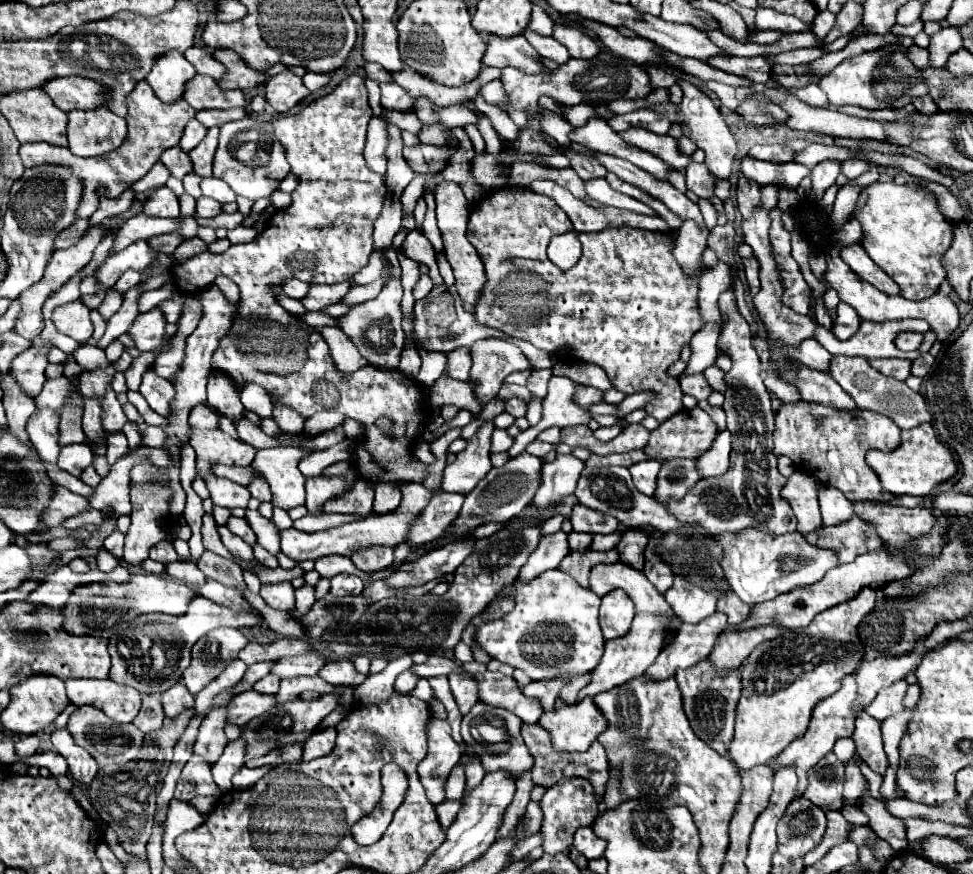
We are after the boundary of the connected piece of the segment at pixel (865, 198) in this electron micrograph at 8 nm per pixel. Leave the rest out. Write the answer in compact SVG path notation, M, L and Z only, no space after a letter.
M875 182L861 190L861 202L857 202L857 220L863 226L861 246L869 254L869 258L893 278L893 282L901 288L901 296L907 300L923 300L937 292L939 284L945 280L945 268L941 266L941 258L951 246L953 232L951 224L943 220L937 210L935 198L915 186L899 186L895 182Z

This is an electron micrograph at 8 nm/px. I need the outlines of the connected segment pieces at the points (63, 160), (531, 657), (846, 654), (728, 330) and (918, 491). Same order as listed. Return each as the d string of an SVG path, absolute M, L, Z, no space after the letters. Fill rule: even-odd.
M141 80L133 88L133 92L125 98L125 104L127 104L125 120L127 120L129 134L117 150L113 150L105 156L95 156L95 158L79 158L75 154L65 154L65 150L57 150L57 154L49 154L49 158L57 158L57 164L69 166L69 170L73 170L73 174L77 174L77 178L81 178L83 196L81 196L81 206L77 206L77 218L89 218L97 210L97 206L99 206L97 188L99 186L107 188L109 198L117 198L133 182L141 180L151 170L151 166L159 160L163 150L179 144L185 124L195 116L195 110L185 100L179 100L175 104L161 102L145 80Z
M555 568L537 574L529 582L515 582L511 598L515 606L509 614L475 630L475 640L491 658L521 668L533 682L561 674L587 674L599 664L605 638L599 623L601 598L597 594L581 588L571 576Z
M863 588L861 594L841 606L833 606L833 610L825 610L813 618L807 628L785 630L771 642L761 642L745 664L741 666L741 698L737 704L737 720L735 720L735 738L729 748L729 756L735 766L751 768L757 764L765 764L769 758L775 758L785 750L789 742L799 738L811 720L811 712L823 698L835 694L841 688L841 678L847 674L855 674L863 660L863 646L857 636L857 626L865 614L869 614L875 606L875 590Z
M733 282L729 290L719 296L719 310L727 320L719 332L717 348L733 362L731 370L725 374L727 390L723 404L723 410L727 412L727 430L733 434L731 466L723 476L707 480L701 478L681 500L667 502L665 506L679 522L699 524L711 536L725 532L737 534L745 528L767 530L773 532L773 536L781 536L797 528L797 518L787 500L779 496L787 478L779 474L777 456L773 454L775 412L771 408L771 394L761 378L761 362L755 348L751 346L751 328L737 308Z
M921 424L913 430L901 432L901 446L893 452L881 452L881 450L869 450L867 452L867 464L877 472L881 484L885 490L895 492L897 496L931 496L931 490L953 478L957 474L957 464L953 458L953 452L945 442L941 442L935 434L935 428L931 424Z

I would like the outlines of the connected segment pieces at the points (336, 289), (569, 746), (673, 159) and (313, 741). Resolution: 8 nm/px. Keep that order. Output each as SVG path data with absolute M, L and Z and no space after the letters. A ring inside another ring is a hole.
M339 282L339 284L313 284L309 286L309 294L303 302L303 306L311 312L319 312L331 304L337 304L345 298L347 290L351 288L351 282Z
M585 698L583 702L571 706L557 702L553 712L541 714L539 726L549 732L551 744L557 752L585 752L597 736L605 732L607 720L593 700Z
M629 128L625 132L619 134L629 146L635 146L643 152L649 152L657 158L661 158L667 166L673 166L679 172L685 172L687 164L691 162L689 156L683 156L677 150L677 140L671 136L661 136L661 134L653 134L645 128Z
M331 726L325 730L317 730L317 734L313 734L303 746L303 760L309 762L329 754L335 746L335 738L337 738L337 730Z

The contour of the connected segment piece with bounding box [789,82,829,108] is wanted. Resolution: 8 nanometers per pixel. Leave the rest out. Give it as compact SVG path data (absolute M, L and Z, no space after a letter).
M811 82L805 88L789 88L789 92L795 94L801 102L805 102L809 106L815 106L815 108L827 108L829 106L827 94L819 88L817 82Z

